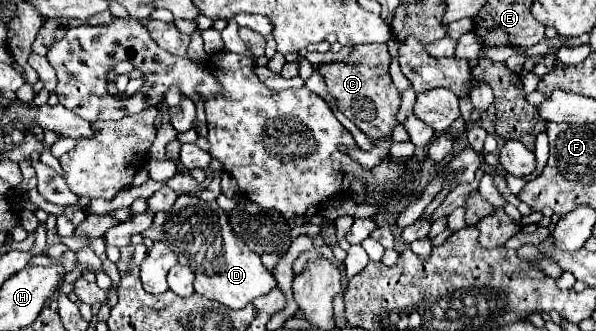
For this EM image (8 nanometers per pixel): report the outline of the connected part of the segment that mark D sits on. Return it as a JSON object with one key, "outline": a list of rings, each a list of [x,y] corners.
{"outline":[[[179,195],[177,203],[169,211],[157,213],[153,225],[141,235],[171,245],[177,261],[191,267],[191,271],[195,273],[193,287],[197,293],[215,299],[225,307],[243,309],[255,297],[269,293],[277,285],[277,281],[261,263],[259,255],[255,255],[247,245],[243,245],[243,241],[239,241],[239,235],[235,235],[227,217],[229,213],[223,211],[217,201],[205,203],[197,195]]]}

